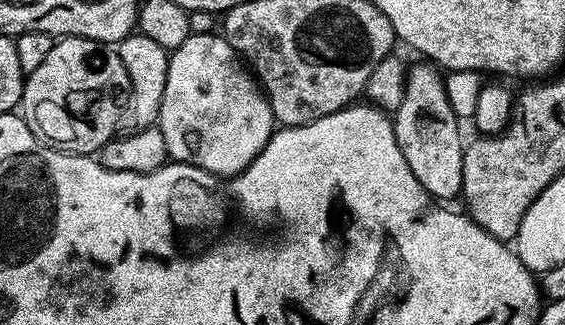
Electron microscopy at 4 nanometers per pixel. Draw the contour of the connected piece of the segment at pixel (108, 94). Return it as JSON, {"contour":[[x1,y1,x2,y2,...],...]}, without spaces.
{"contour":[[62,37,53,44,50,55,42,59,38,71,27,74,24,98,21,99,19,108,22,110,24,122,39,141,54,149,60,149,63,153,96,155,106,142,117,136,116,124,123,113,125,116,129,101,130,79,126,75,126,67,119,52,113,46,103,45,101,41,94,39]]}

